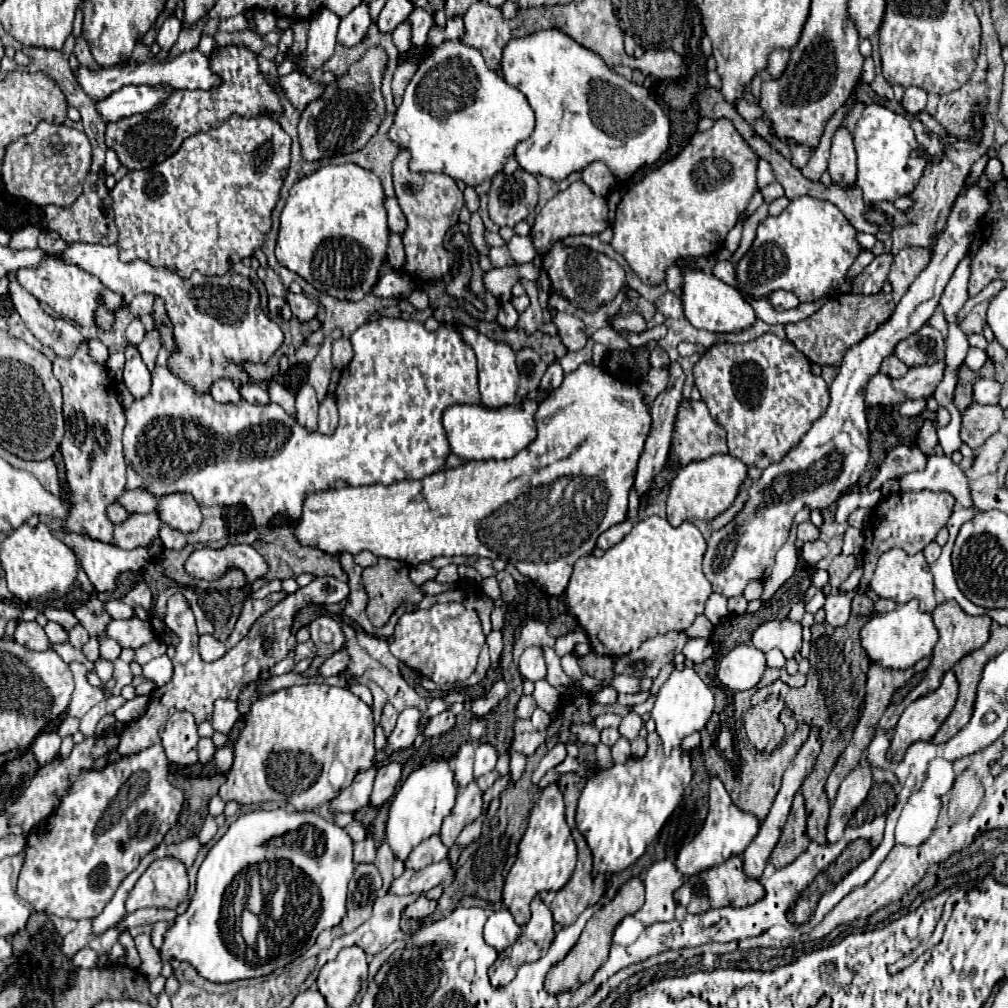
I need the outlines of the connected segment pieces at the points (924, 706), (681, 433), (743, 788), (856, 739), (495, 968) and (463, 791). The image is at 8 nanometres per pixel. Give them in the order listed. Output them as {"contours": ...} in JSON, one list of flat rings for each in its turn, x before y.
{"contours":[[[950,670,950,672,944,676,942,686,940,686,938,690,934,690,934,692,930,692,930,694,918,698,918,700,914,700,914,702,902,712,902,716,900,716,900,720,898,720,898,726,896,726,896,730,894,730,894,738,892,738,892,744,890,744,890,750,888,750,888,760,892,760,894,764,898,764,898,762,904,758,904,754,906,754,906,750,908,750,910,744,914,744,914,742,918,742,918,740,932,740,932,736,938,732,938,728,942,726,942,722,944,722,944,720,948,718,948,714,952,712,952,706,956,704,956,694,958,694,958,682,956,682,954,672]],[[682,400,680,406,678,406,678,414,676,414,676,420,674,420,674,434,672,434,672,442,670,442,670,454,668,458,676,464,676,466,664,466,660,470,660,474,652,480,652,486,650,486,650,492,648,494,642,494,640,496,640,506,638,510,644,510,646,506,646,498,648,496,656,496,660,492,660,488,668,486,670,480,676,476,676,472,686,466,688,462,692,460,706,460,710,458,712,454,726,454,728,452,728,446,726,446,726,432,724,428,710,416,706,404,702,400]],[[798,724,798,728,794,730,792,736,786,736,786,740,782,742,782,746,778,746,774,752,760,752,751,744,746,742,744,736,736,734,736,748,740,754,740,762,736,768,736,778,734,778,734,788,730,792,732,802,744,810,744,812,752,812,754,816,758,816,760,820,764,820,768,816,768,810,780,790,780,782,782,782,782,774,788,768,788,762,792,762,792,758,796,756,796,752,802,748,802,744,806,742,810,734,810,726,808,724]],[[930,656,924,658,924,660,920,660,916,666,908,668,908,670,884,670,882,666,876,666,876,662,870,666,870,670,868,670,868,680,866,680,866,704,864,704,864,712,862,712,862,716,860,716,860,720,858,720,858,726,856,726,856,730,854,730,854,736,852,736,848,748,846,748,844,754,838,758,834,770,832,770,830,776,828,776,828,782,826,782,826,794,828,794,830,802,836,798,838,786,840,786,840,782,846,778,846,774,858,766,858,762,860,762,860,758,862,758,862,750,866,750,868,744,870,744,870,740,874,738,876,724,878,724,880,716,884,714,884,710,888,708,892,694,894,694,898,688,902,688,916,672,924,672,924,670,928,668,928,664,930,664]],[[536,896,532,900,532,918,526,926,522,926,522,936,500,952,498,960,490,968,490,982,492,986,506,986,514,980,516,970,526,962,536,962,542,958,554,940,554,918,550,908]],[[476,782,468,784,466,788,458,788,456,806,452,808,452,814,444,818,444,826,440,830,440,838,444,846,452,846,462,828,470,822,474,822,482,813,483,792,476,786]]]}

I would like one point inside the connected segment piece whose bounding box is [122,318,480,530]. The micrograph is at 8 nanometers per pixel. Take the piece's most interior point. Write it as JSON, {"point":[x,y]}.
{"point":[391,397]}

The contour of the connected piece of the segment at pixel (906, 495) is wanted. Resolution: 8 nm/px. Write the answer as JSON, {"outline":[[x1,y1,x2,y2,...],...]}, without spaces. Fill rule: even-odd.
{"outline":[[920,490,920,492,896,492,890,494,884,502,880,502,872,510,872,518,868,528,864,528,864,576,860,584,870,584,870,578,874,574,878,558,890,550,890,548,902,548,906,554,918,554,932,542,938,534,940,528,946,526,952,508,954,508,954,496,948,492,930,492,930,490]]}

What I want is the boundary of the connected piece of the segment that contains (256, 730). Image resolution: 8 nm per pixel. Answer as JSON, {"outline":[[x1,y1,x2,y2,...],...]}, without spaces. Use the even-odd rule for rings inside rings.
{"outline":[[304,684,304,686,292,686,292,688,284,688,284,690,278,690,274,694,268,694,268,696,262,696,258,698,252,706,250,706,250,712,246,716,246,726,234,746,234,764,226,776,226,782,224,786,220,786,220,792,218,796,224,800,224,802,238,802,238,804,258,804,258,802,266,802,266,800,278,800,278,802,294,802,294,808,296,810,316,810,324,804,328,804,330,800,334,800,342,788,348,788,354,780,356,774,360,772,366,772,368,768,372,768,374,764,374,718,372,718,372,710,368,704,364,704,358,696,354,696,350,690,346,688,338,688,338,686,328,686,328,684],[334,762,340,762,346,770,346,776,344,776,344,782,342,786,332,786,330,782,330,768]]}

